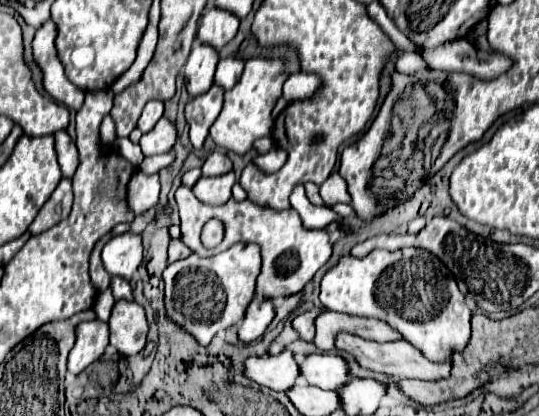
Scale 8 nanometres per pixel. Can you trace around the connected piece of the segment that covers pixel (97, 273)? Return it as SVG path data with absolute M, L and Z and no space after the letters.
M110 234L100 238L92 250L90 259L89 259L89 275L94 286L99 289L100 292L106 290L109 287L111 276L104 268L101 251L102 246L110 240Z

